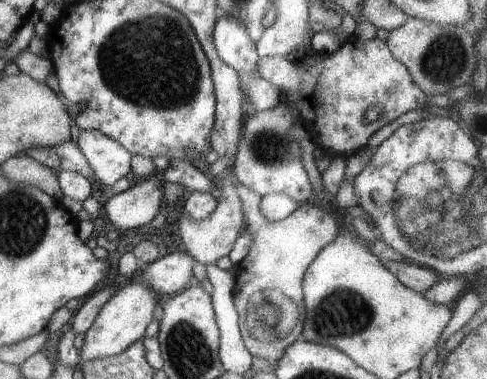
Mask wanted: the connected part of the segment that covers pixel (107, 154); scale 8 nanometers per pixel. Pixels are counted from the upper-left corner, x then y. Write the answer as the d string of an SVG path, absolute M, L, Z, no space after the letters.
M80 130L76 145L86 158L93 177L102 185L112 185L130 171L130 154L111 137L96 130Z

